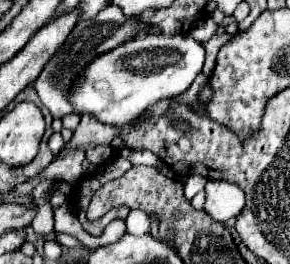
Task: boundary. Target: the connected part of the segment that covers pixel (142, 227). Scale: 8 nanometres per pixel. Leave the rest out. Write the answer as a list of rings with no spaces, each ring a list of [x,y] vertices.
[[[140,209],[131,210],[125,223],[127,231],[137,236],[150,233],[151,231],[149,216]]]

